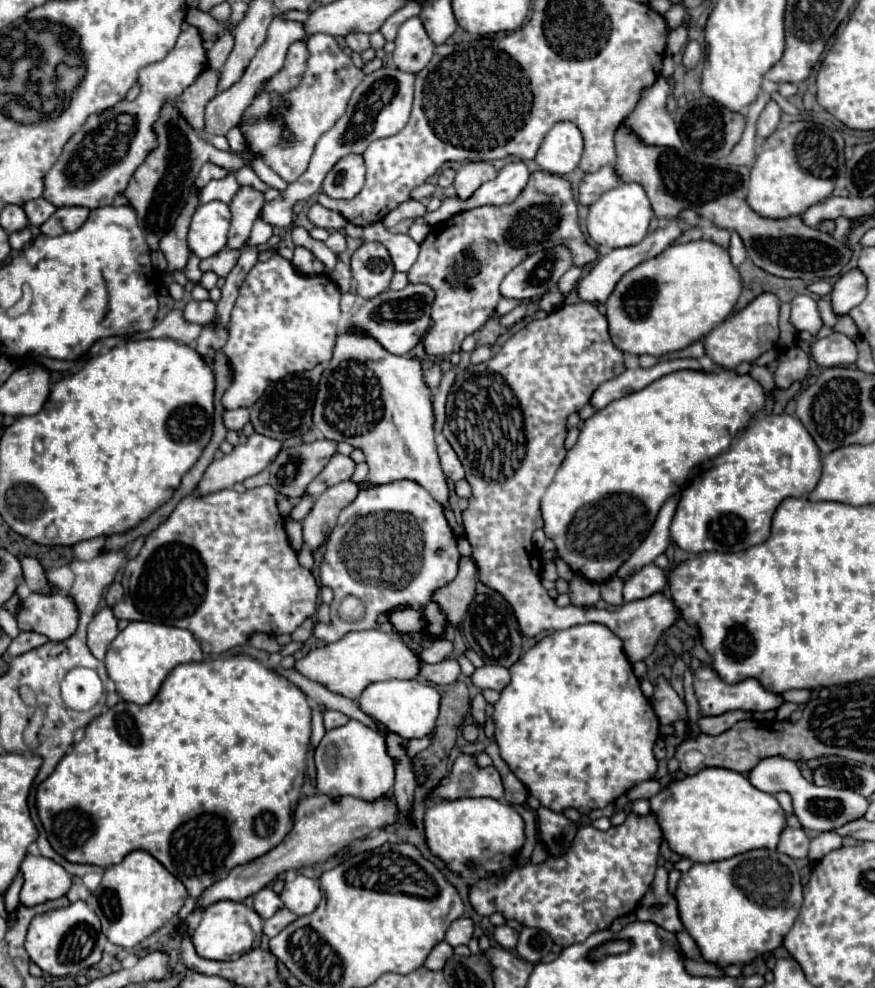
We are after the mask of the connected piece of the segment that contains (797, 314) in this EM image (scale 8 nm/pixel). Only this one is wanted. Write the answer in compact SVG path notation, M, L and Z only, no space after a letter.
M797 295L791 301L791 325L797 331L809 331L813 337L823 327L817 301L811 295Z

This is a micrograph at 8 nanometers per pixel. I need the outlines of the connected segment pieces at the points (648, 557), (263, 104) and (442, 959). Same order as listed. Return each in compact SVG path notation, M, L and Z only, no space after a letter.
M679 491L665 501L665 505L661 507L661 511L659 511L649 535L645 537L645 541L629 557L629 561L625 561L621 565L621 569L617 571L619 577L629 577L629 575L637 573L641 567L653 563L653 559L667 549L667 545L669 545L669 525L671 525L671 519L675 515L677 501L679 501Z
M257 95L245 111L243 119L253 119L253 115L265 115L265 111L269 111L269 95Z
M441 941L433 947L429 957L425 959L425 967L431 969L431 971L441 971L451 955L453 955L453 947L447 941Z

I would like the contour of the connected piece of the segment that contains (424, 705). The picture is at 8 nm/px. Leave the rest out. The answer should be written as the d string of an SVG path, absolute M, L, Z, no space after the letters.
M387 679L371 683L357 701L359 709L369 717L385 723L391 733L397 733L401 739L427 737L435 729L435 719L439 713L439 693L425 681L401 681Z

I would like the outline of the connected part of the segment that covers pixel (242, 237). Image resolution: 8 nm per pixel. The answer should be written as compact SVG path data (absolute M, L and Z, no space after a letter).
M243 185L237 189L235 197L229 203L231 209L231 229L227 245L231 249L243 249L245 241L249 239L253 221L261 211L261 203L265 203L265 193L253 189L251 185Z

